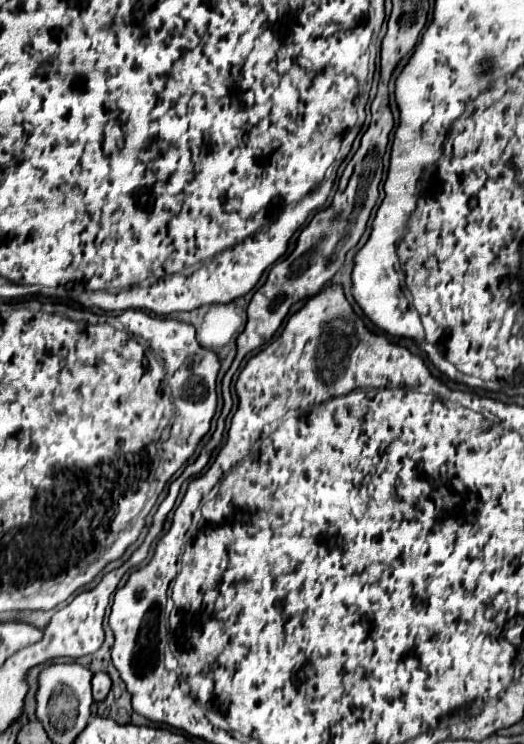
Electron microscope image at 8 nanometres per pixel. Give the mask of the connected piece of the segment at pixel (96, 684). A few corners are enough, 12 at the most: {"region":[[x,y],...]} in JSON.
{"region":[[107,673],[93,675],[93,699],[103,701],[111,689]]}

